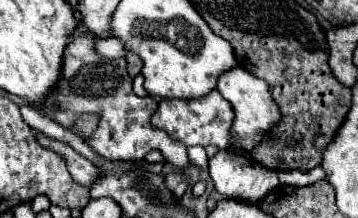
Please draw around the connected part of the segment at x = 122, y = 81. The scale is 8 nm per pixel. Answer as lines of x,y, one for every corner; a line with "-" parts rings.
82,32
78,38
74,38
66,52
64,52
64,70
62,78
48,102
48,110
54,102
62,110
52,114
52,120
56,120
60,126
70,128
80,114
84,112
100,112
100,124
98,132
94,132
88,142
90,146
104,158
108,160
130,160
130,162
140,162
144,160
144,154
150,150
160,150
164,160
174,164
176,168
186,168
188,166
188,152
182,142
174,142
166,132
154,128
150,124
152,114
158,108
158,100
150,96
136,96
132,90
132,78
128,74
126,58
104,58
96,52
94,46
96,38
90,32

